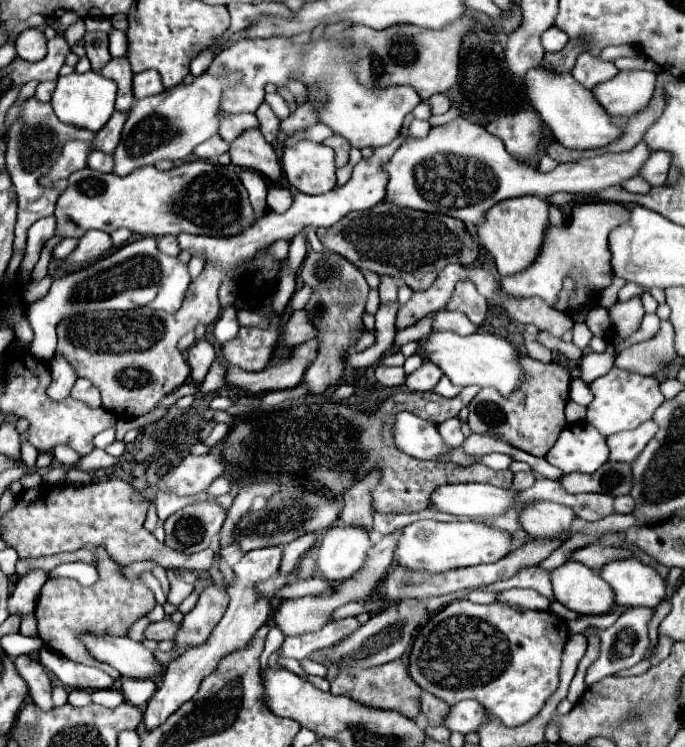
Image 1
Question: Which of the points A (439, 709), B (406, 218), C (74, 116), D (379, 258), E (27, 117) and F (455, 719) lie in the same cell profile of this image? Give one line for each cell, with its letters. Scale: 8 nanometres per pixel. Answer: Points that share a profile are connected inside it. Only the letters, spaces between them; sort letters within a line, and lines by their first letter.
A
B D
C
E
F

